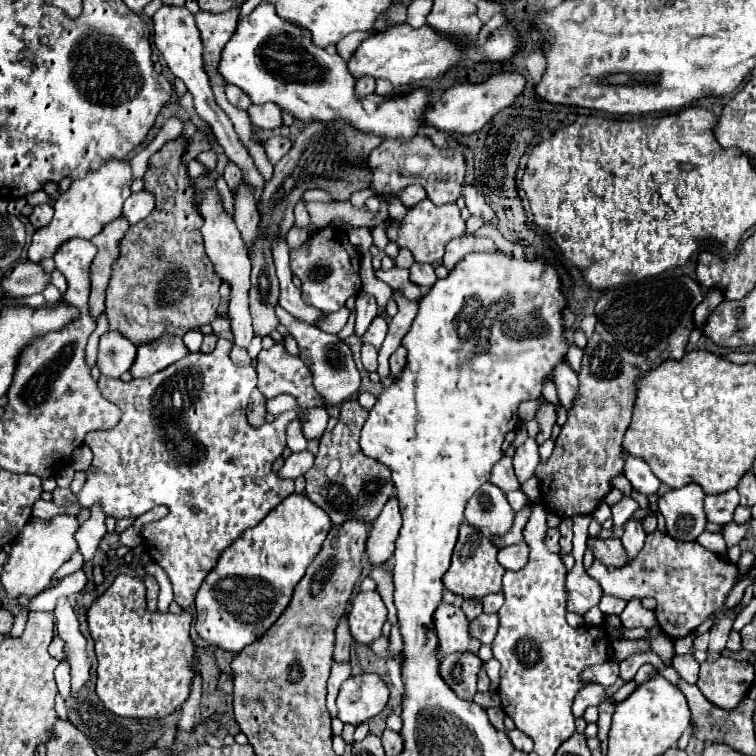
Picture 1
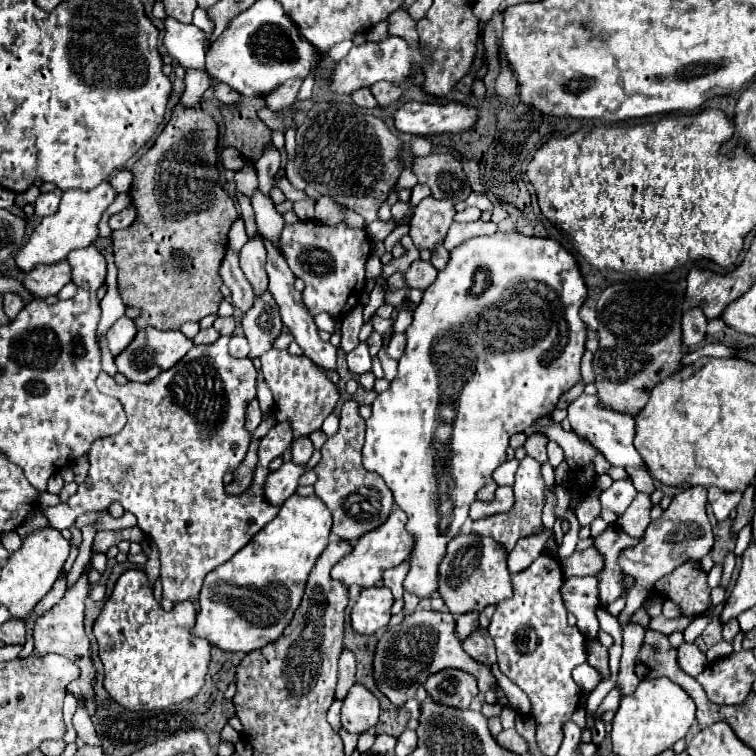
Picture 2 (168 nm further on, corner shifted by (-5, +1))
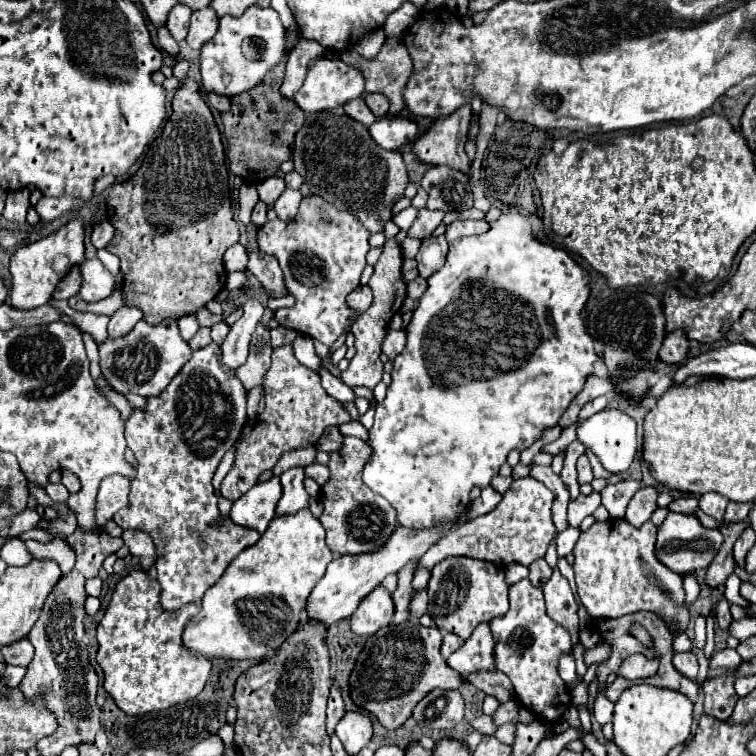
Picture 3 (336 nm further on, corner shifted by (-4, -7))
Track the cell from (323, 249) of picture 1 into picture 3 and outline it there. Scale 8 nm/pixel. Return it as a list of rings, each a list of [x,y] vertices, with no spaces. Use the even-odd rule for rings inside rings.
[[[318,196],[304,198],[298,216],[292,222],[266,222],[258,232],[258,248],[278,258],[280,268],[284,270],[286,288],[296,296],[292,308],[276,310],[276,322],[332,346],[354,314],[346,304],[346,296],[360,286],[360,274],[370,250],[368,236],[368,230],[354,214],[340,212]],[[322,212],[332,218],[330,224],[320,218]]]

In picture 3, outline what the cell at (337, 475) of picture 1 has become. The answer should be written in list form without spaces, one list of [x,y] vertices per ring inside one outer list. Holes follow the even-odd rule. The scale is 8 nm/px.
[[[344,436],[340,450],[330,452],[328,462],[330,480],[322,488],[324,512],[320,516],[320,522],[326,528],[326,544],[332,552],[338,554],[372,552],[378,546],[382,546],[396,528],[394,508],[362,482],[362,468],[368,462],[370,454],[372,448],[364,440],[354,436]]]

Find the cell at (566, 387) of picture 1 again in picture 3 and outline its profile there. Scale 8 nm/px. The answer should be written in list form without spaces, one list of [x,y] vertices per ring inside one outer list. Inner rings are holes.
[[[606,408],[582,422],[578,422],[578,440],[584,444],[586,450],[592,450],[600,464],[612,472],[612,474],[620,474],[626,472],[638,452],[638,440],[636,440],[636,422],[634,418],[630,418],[626,412],[618,410],[618,408]]]

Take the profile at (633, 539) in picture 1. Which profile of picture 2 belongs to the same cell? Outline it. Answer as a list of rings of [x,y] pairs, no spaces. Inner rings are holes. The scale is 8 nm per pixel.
[[[637,494],[635,500],[631,502],[631,506],[617,518],[619,528],[623,528],[625,532],[629,532],[629,536],[643,536],[645,528],[649,526],[651,518],[649,518],[649,510],[651,510],[651,500],[647,494]]]

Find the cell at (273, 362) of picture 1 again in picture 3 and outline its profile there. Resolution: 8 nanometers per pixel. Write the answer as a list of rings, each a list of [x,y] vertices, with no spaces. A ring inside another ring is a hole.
[[[282,346],[272,352],[272,366],[264,376],[262,386],[266,392],[266,410],[256,418],[252,434],[240,442],[234,466],[220,486],[220,494],[232,502],[248,492],[264,470],[274,468],[284,452],[314,446],[328,426],[350,422],[350,414],[344,406],[332,396],[326,396],[318,374],[294,358],[292,346]]]

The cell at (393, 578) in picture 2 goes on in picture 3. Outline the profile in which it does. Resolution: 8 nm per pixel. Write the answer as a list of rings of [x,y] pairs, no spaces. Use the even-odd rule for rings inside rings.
[[[532,476],[518,478],[512,482],[510,490],[504,494],[502,502],[486,516],[468,520],[464,524],[458,524],[450,534],[446,534],[438,544],[434,544],[418,562],[416,570],[426,568],[432,570],[434,564],[448,556],[472,556],[480,560],[494,562],[498,566],[506,566],[510,562],[520,562],[524,566],[530,566],[536,558],[546,554],[546,548],[556,534],[556,528],[552,526],[552,492]]]

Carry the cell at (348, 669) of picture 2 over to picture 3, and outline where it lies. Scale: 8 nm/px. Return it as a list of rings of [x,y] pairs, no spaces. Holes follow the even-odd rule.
[[[332,684],[332,690],[330,690],[330,698],[328,698],[328,720],[326,720],[326,728],[328,728],[328,734],[334,732],[338,720],[344,716],[344,700],[342,700],[342,694],[340,694],[340,686],[338,684]]]

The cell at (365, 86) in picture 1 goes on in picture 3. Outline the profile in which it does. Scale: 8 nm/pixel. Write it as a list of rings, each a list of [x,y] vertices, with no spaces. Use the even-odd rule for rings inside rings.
[[[356,98],[356,100],[350,100],[344,104],[344,110],[348,116],[352,116],[354,120],[358,120],[360,124],[364,126],[370,126],[376,122],[376,116],[370,112],[370,108],[366,108],[366,102],[362,98]]]

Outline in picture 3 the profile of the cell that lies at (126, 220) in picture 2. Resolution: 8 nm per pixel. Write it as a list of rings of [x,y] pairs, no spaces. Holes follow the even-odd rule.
[[[102,222],[102,224],[96,226],[94,232],[92,232],[92,244],[94,244],[96,248],[108,246],[108,242],[110,242],[112,238],[114,238],[114,226],[110,226],[108,222]]]

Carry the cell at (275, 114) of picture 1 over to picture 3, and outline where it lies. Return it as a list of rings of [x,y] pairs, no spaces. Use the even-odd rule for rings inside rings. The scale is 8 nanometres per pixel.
[[[300,40],[298,46],[294,46],[290,50],[290,58],[286,62],[286,76],[284,82],[280,86],[280,94],[286,100],[294,100],[294,92],[298,92],[298,88],[302,86],[302,80],[306,78],[308,66],[310,62],[318,60],[324,56],[324,48],[318,42],[310,42],[310,40]]]

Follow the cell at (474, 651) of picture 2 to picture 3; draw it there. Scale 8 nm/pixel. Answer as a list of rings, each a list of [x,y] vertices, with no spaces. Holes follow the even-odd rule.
[[[494,670],[494,672],[476,672],[476,674],[470,674],[468,676],[470,684],[474,684],[476,688],[480,688],[482,692],[498,698],[498,702],[508,702],[514,694],[514,688],[508,680],[506,674]]]

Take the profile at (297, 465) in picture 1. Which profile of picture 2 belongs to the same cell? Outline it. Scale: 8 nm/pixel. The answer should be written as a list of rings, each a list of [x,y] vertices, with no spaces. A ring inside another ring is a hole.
[[[293,462],[283,464],[279,470],[271,472],[263,484],[263,496],[269,504],[283,504],[291,494],[295,494],[299,476],[303,474],[305,468],[299,468]]]

